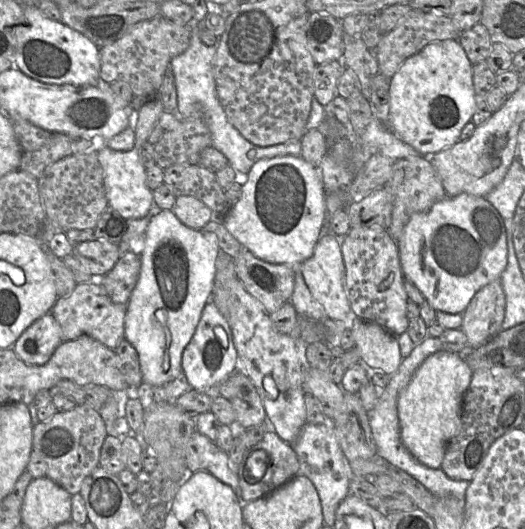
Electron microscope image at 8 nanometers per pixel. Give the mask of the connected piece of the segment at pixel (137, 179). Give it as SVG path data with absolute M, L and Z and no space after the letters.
M105 142L98 151L103 168L105 191L109 206L124 219L141 219L146 216L153 203L153 193L146 185L146 168L140 162L138 148L129 151L115 151Z

